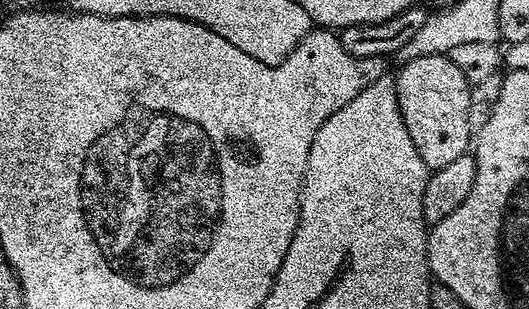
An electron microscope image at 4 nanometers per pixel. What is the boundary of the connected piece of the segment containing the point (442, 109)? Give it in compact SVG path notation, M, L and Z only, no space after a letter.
M446 55L412 57L396 73L394 86L398 96L400 115L412 143L424 159L427 170L433 171L447 163L467 156L472 145L472 134L468 123L468 103L472 84L463 71L456 67Z

